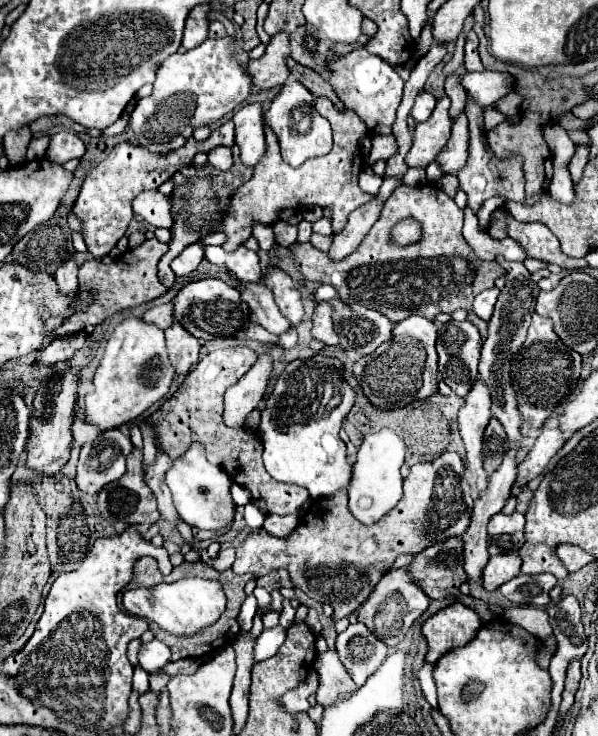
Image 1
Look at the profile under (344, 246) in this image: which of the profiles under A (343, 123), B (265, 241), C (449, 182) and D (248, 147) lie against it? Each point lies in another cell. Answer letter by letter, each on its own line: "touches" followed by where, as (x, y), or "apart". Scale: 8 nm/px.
A: touches (351, 212)
B: apart
C: apart
D: apart

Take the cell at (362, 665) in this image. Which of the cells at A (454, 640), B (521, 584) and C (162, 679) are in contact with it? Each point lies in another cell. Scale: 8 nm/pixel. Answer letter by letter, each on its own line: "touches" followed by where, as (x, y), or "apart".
A: apart
B: apart
C: apart

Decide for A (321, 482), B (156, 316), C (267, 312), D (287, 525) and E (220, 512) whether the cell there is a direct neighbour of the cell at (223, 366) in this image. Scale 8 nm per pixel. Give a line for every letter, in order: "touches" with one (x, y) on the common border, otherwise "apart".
A: touches (271, 475)
B: apart
C: apart
D: touches (282, 514)
E: touches (207, 458)

